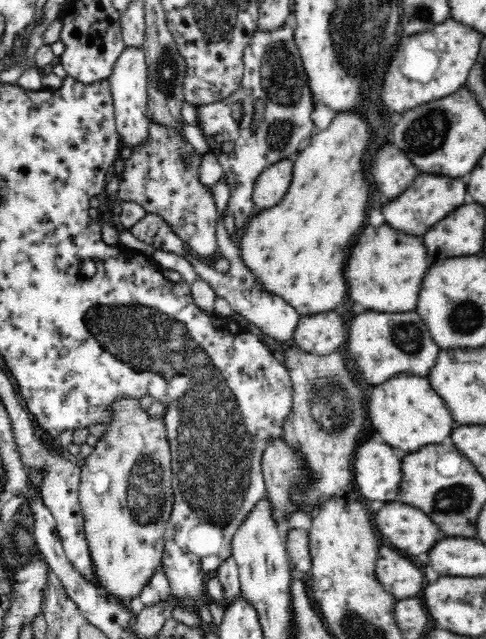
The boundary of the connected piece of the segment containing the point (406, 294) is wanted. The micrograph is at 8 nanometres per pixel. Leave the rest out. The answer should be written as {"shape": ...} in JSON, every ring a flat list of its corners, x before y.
{"shape":[[390,224,382,226,368,226,364,228,362,236,358,238,356,246,352,248,352,256,348,258,348,284,350,284,350,296,364,308,376,310,376,312,410,312,416,310,422,280,428,274,428,252,424,246,422,236,404,234,398,228,392,228]]}

